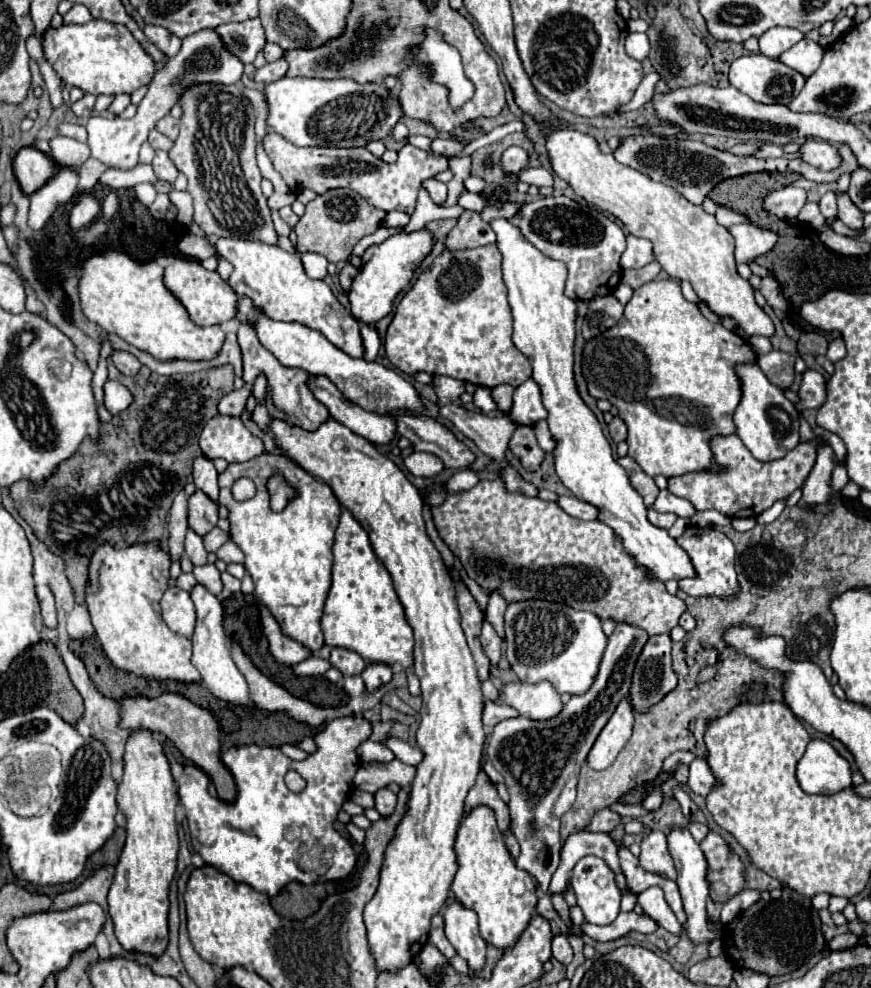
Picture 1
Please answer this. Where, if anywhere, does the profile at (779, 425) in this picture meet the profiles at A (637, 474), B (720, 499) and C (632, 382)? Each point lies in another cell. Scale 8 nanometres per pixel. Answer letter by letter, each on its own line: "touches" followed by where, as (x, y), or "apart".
A: apart
B: touches (763, 460)
C: touches (742, 391)

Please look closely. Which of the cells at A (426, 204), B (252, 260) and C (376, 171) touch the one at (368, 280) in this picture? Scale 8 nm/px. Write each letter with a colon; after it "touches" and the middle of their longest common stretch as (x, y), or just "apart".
A: touches (414, 231)
B: touches (354, 316)
C: apart

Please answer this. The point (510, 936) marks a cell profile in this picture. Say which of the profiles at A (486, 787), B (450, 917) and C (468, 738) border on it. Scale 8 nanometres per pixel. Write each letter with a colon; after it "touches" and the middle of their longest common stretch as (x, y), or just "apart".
A: touches (491, 811)
B: touches (475, 915)
C: touches (456, 856)

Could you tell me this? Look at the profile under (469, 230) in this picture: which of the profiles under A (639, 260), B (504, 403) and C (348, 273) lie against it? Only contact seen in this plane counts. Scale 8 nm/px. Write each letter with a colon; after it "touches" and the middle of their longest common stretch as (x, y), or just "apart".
A: apart
B: apart
C: apart

